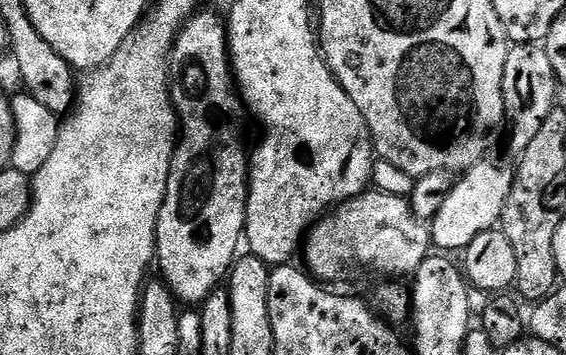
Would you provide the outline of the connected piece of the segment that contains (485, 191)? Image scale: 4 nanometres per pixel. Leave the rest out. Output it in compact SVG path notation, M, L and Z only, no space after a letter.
M484 160L465 171L454 183L451 191L445 196L445 202L435 218L429 222L431 240L440 251L456 250L462 252L481 232L494 230L500 225L503 210L507 207L511 185L515 179L515 171L509 165Z

